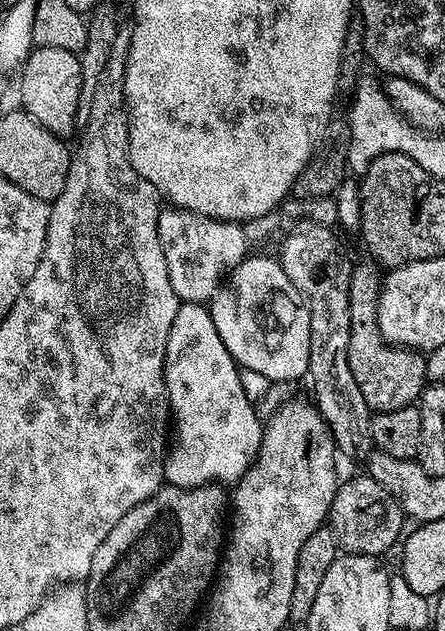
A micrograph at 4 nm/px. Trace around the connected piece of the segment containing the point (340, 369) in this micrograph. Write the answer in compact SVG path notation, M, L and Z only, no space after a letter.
M303 226L295 229L293 232L287 233L286 243L282 246L282 254L280 253L280 261L282 268L288 280L292 280L292 284L302 293L302 297L308 300L310 307L310 359L308 360L308 368L306 369L308 375L308 383L310 382L310 390L312 401L322 414L322 418L328 425L334 437L334 444L339 455L342 454L346 458L362 458L362 460L369 459L372 451L374 450L374 441L372 440L372 432L370 431L370 419L372 412L368 408L368 404L364 400L364 392L360 392L360 387L356 385L356 379L352 377L352 368L348 368L348 336L350 335L350 325L348 324L348 294L350 292L350 272L352 269L352 262L346 259L346 254L342 251L342 246L338 243L338 238L334 235L335 231L329 226Z

